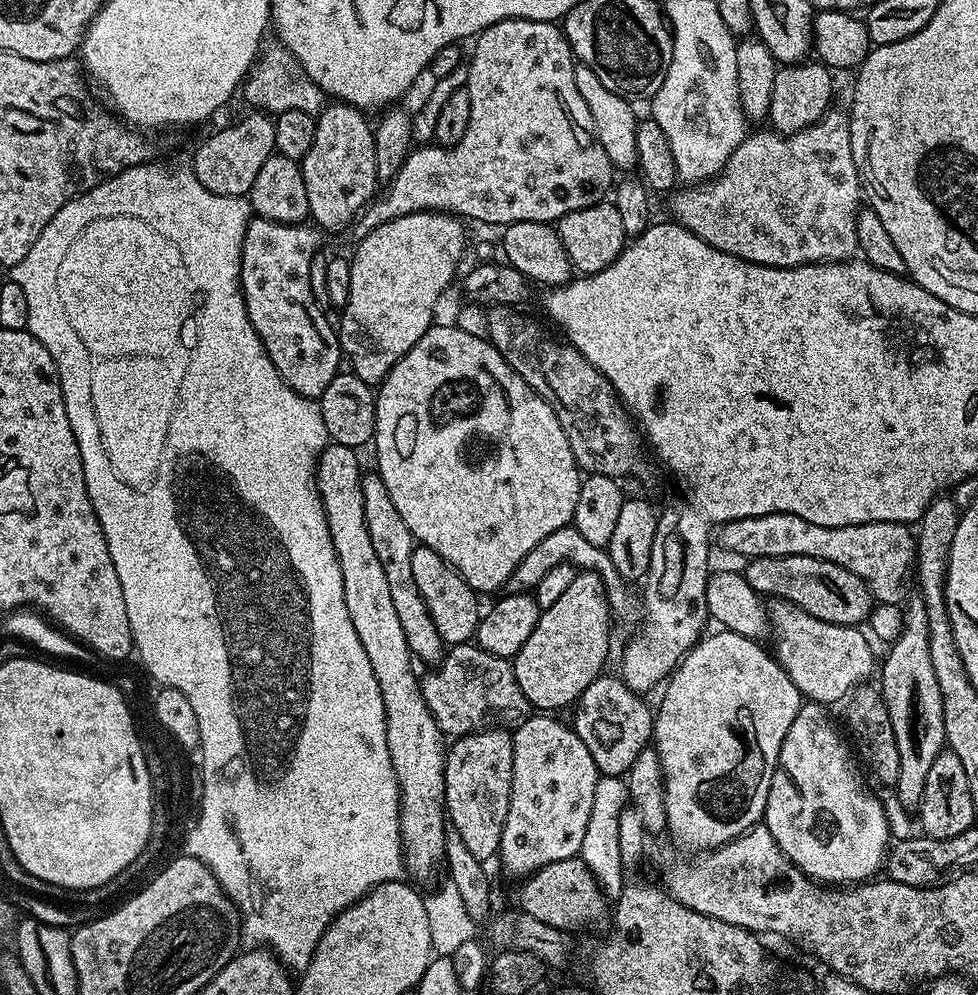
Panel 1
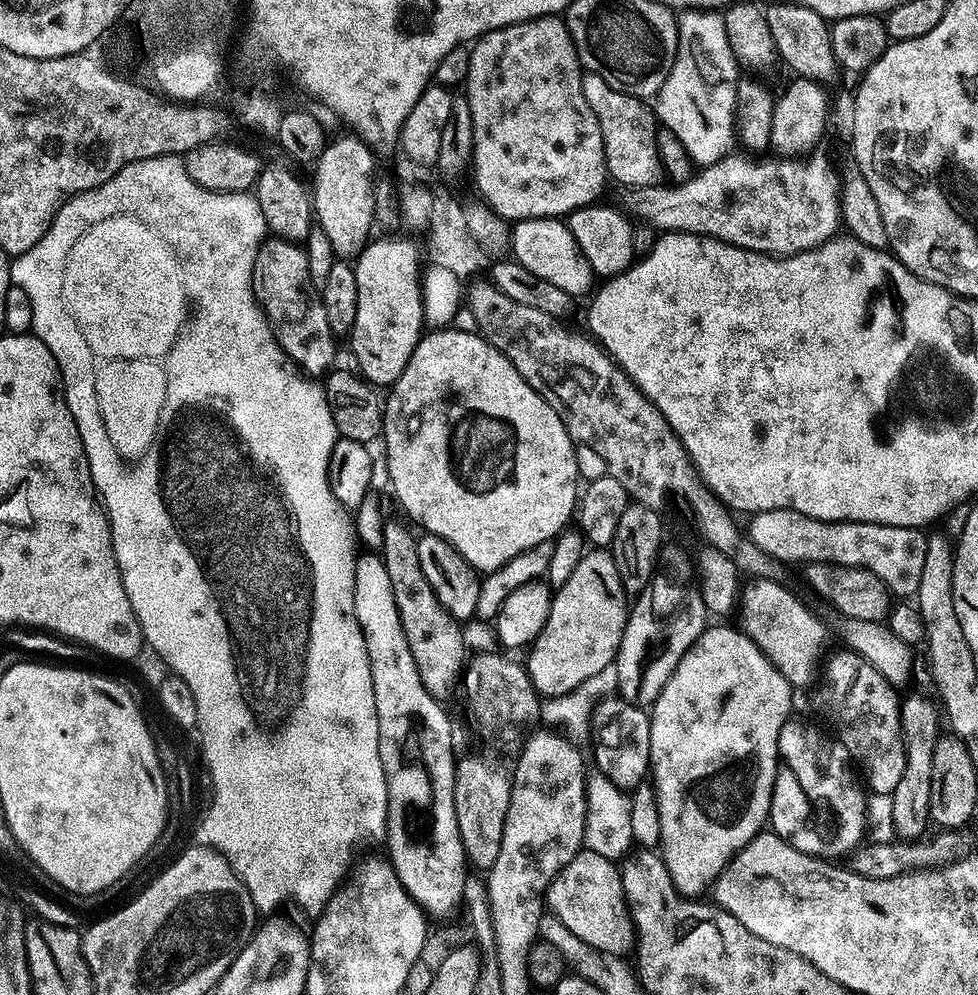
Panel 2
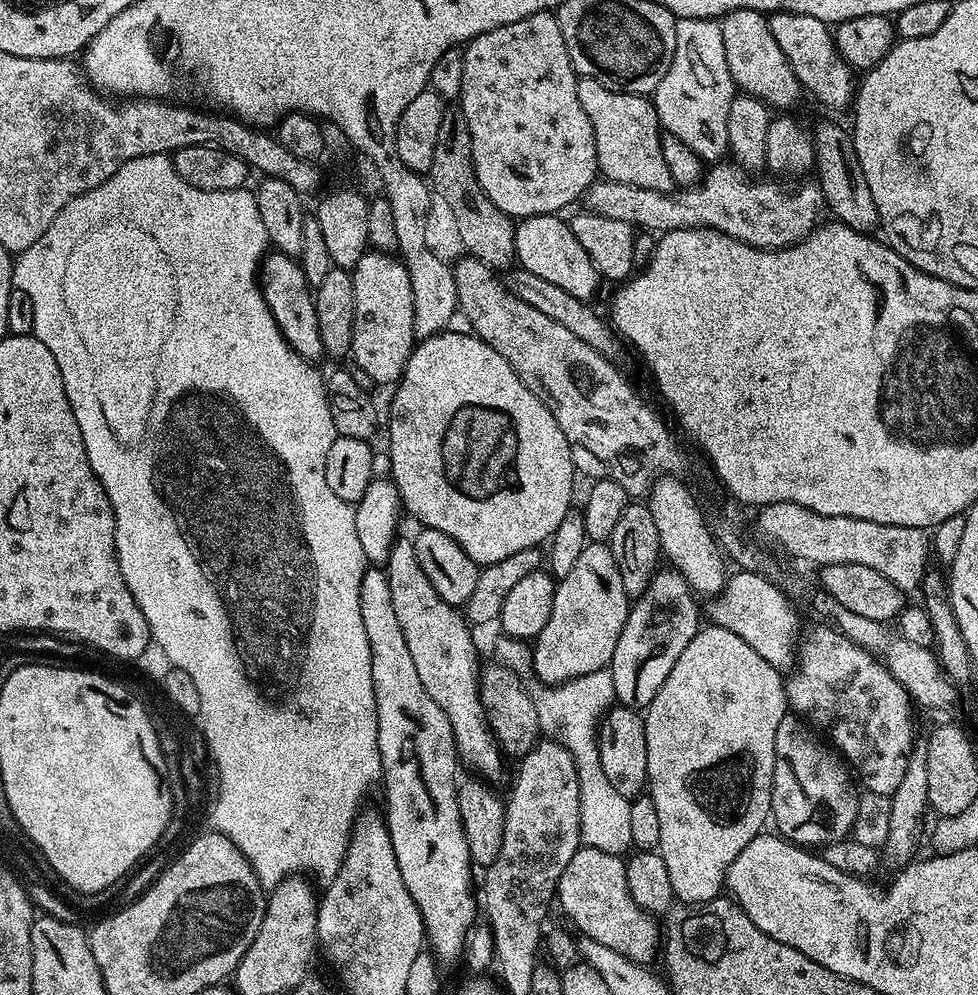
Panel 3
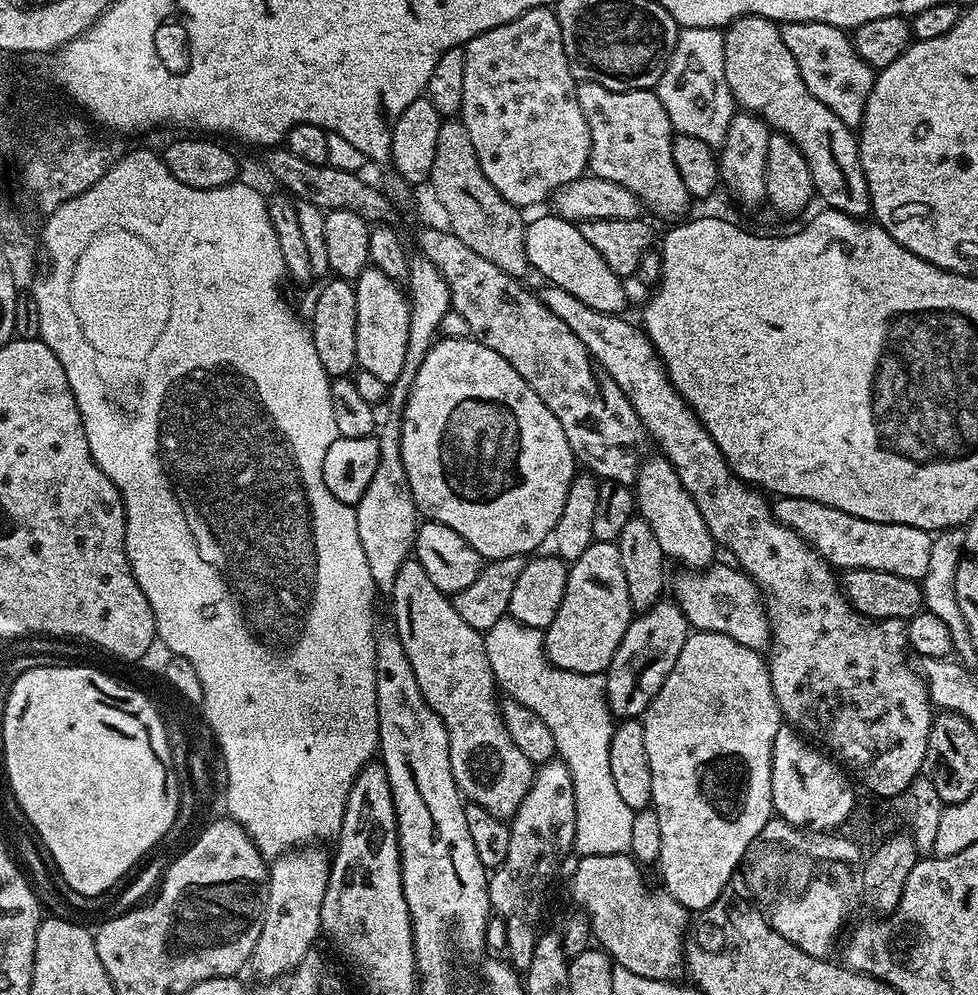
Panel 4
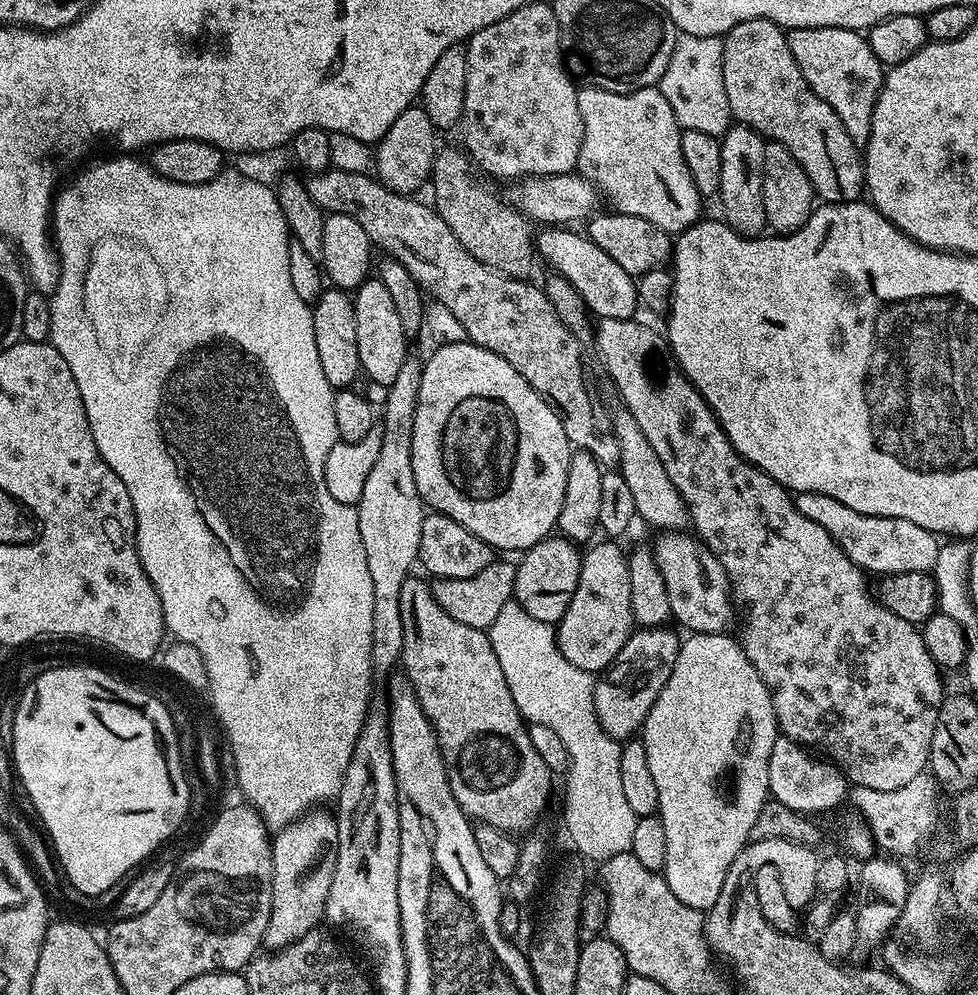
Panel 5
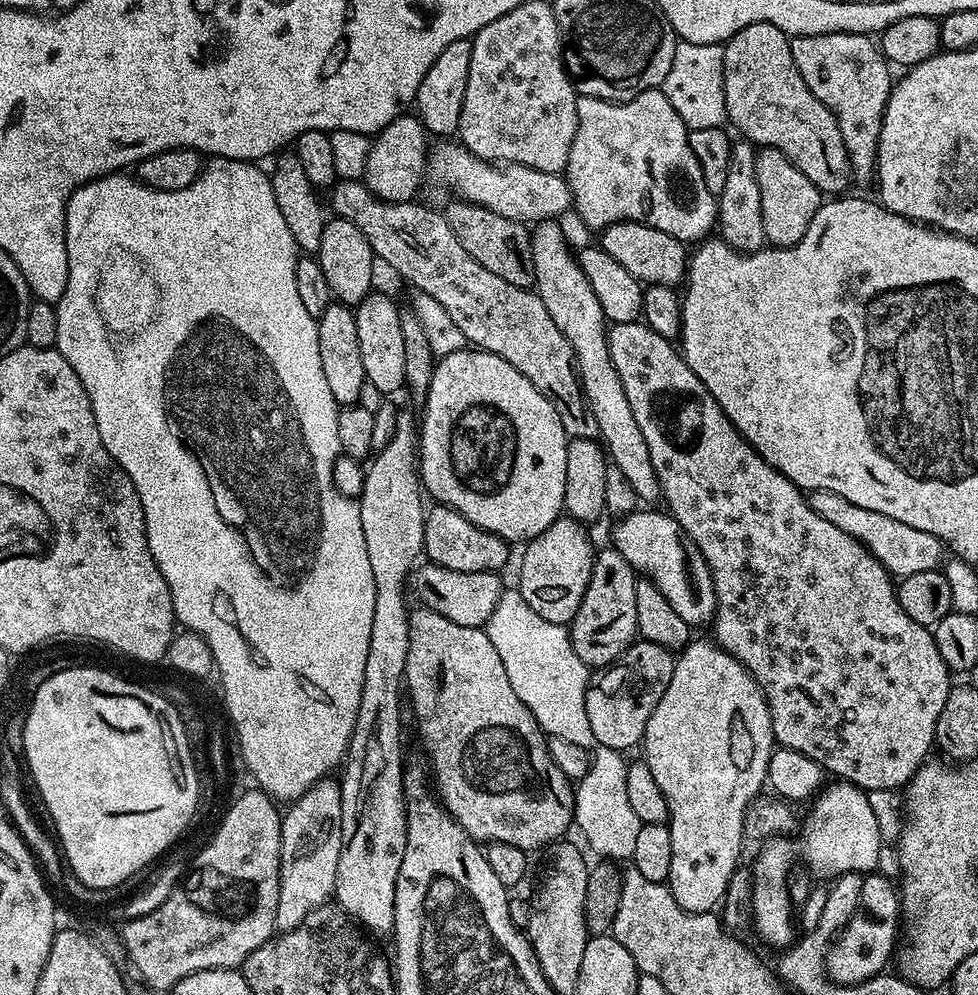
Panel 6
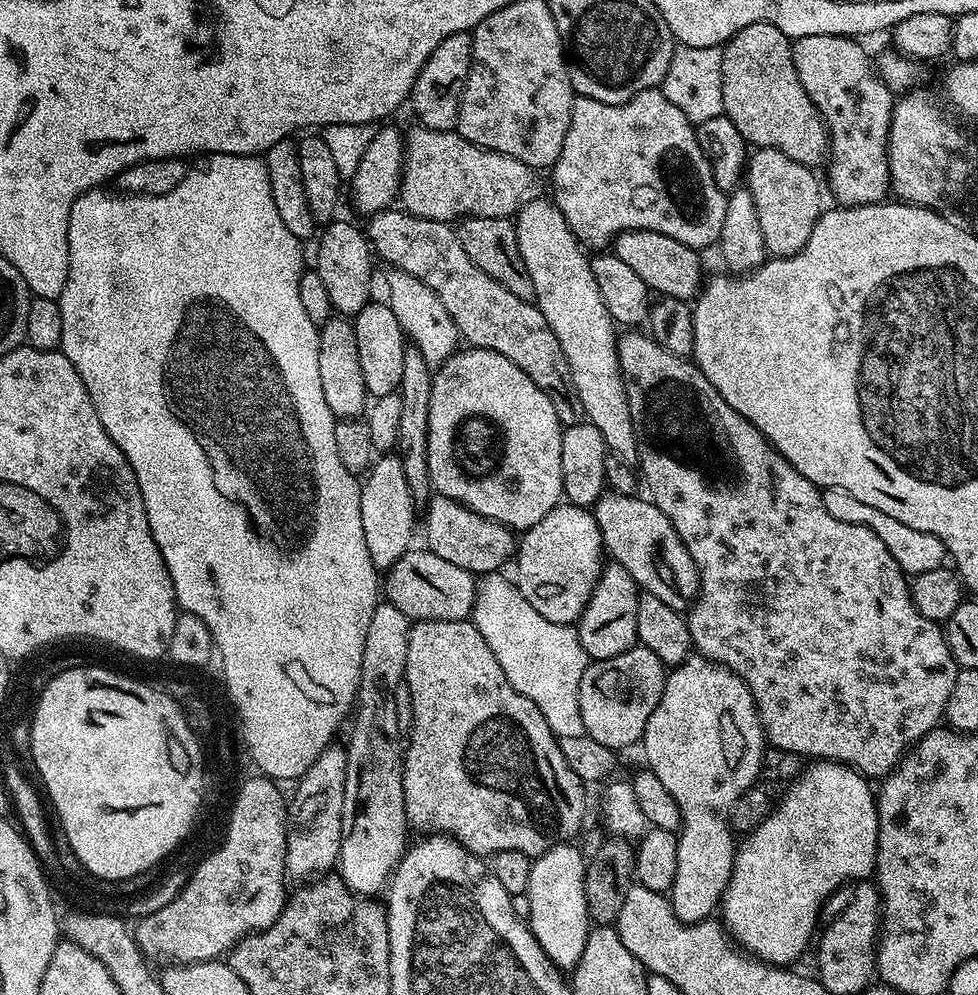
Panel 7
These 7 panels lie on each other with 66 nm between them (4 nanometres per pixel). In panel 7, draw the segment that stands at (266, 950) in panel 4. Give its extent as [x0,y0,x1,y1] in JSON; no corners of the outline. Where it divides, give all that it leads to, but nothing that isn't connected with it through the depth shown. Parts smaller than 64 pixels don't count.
[286,742,348,882]

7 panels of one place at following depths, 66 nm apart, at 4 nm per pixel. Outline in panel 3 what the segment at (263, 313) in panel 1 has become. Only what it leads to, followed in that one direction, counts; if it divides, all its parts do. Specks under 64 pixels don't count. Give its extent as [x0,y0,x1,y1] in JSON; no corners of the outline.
[258,250,326,361]

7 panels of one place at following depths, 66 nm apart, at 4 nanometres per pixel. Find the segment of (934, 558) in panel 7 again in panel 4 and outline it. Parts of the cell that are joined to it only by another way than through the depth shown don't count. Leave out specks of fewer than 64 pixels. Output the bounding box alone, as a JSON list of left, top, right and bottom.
[772,496,933,582]

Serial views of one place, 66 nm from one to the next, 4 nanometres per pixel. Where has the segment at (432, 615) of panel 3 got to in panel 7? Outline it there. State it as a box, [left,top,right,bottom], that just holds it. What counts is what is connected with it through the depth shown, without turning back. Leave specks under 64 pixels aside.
[404,619,584,858]

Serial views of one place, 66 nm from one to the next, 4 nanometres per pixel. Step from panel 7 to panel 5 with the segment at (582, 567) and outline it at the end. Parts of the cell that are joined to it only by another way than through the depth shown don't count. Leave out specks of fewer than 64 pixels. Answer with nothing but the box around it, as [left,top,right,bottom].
[514,534,581,624]

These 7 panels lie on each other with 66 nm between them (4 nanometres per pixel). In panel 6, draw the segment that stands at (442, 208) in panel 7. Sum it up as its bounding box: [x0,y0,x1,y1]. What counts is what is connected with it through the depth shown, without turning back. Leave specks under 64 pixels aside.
[427,142,572,222]

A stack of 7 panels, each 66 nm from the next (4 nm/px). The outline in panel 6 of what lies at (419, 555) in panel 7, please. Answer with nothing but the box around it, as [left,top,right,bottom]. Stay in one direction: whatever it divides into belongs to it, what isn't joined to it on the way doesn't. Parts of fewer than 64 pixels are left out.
[410,562,506,628]

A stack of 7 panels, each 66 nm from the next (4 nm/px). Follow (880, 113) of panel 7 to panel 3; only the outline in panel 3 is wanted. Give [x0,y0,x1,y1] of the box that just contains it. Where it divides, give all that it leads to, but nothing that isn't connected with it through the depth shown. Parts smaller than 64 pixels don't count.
[768,12,858,108]

